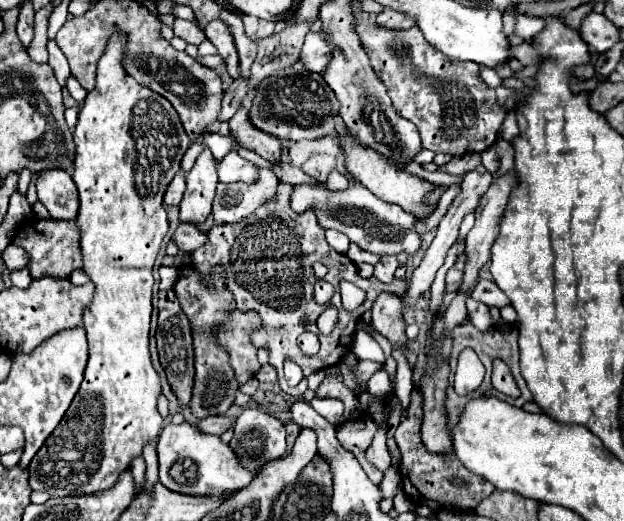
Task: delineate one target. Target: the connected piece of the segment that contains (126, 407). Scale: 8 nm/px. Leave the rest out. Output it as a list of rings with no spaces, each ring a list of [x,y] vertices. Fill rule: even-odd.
[[[113,32],[105,52],[97,64],[95,88],[83,100],[79,120],[73,130],[77,144],[73,180],[79,190],[79,216],[83,270],[95,282],[95,296],[83,314],[83,324],[89,340],[89,362],[85,378],[63,424],[47,438],[47,444],[35,454],[29,464],[29,486],[55,496],[81,496],[113,488],[119,476],[131,468],[131,462],[143,454],[149,442],[157,442],[163,428],[163,418],[157,410],[161,396],[159,374],[153,368],[149,354],[149,318],[151,318],[151,288],[153,262],[161,240],[169,230],[167,212],[163,210],[163,192],[181,168],[181,158],[191,140],[185,134],[181,120],[171,108],[171,102],[157,92],[141,86],[123,70],[127,34]]]

